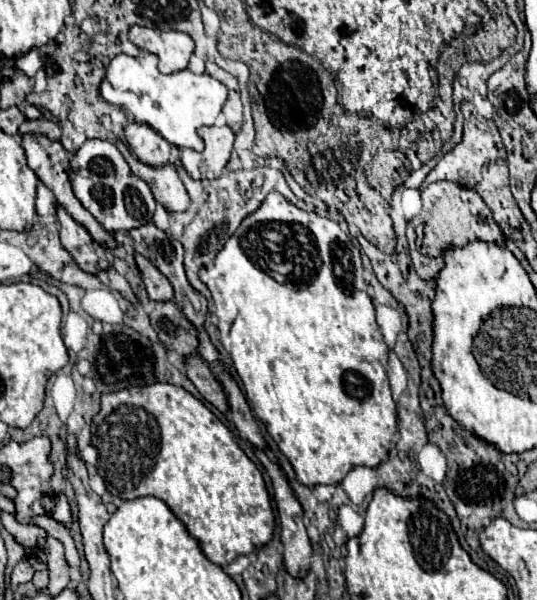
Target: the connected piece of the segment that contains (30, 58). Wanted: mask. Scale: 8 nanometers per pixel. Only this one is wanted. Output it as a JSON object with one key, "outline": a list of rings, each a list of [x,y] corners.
{"outline":[[[30,49],[28,53],[24,53],[16,59],[16,67],[22,69],[30,77],[34,77],[44,65],[48,65],[48,57],[38,57],[36,49]]]}

